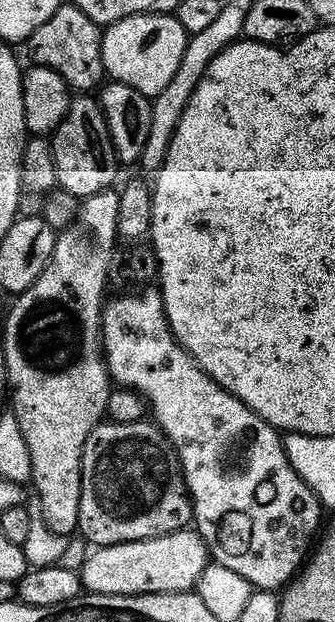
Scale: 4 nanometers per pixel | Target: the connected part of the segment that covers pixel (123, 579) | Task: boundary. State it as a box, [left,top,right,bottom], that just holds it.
[80,529,208,595]

